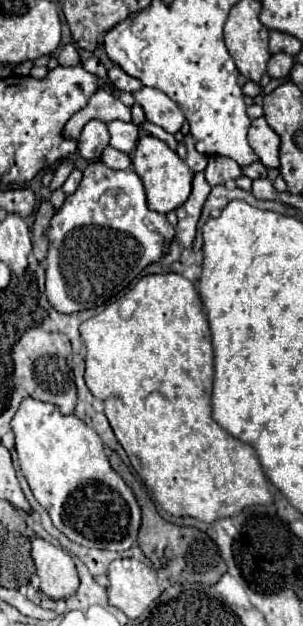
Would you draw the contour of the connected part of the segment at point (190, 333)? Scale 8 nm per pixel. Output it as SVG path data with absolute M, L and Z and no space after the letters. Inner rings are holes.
M176 272L148 274L148 276L140 278L122 298L110 301L100 314L82 322L80 324L80 334L82 334L82 340L86 344L86 358L84 358L84 362L86 362L86 372L84 372L86 386L90 388L90 392L96 398L104 398L106 418L108 418L118 442L126 450L132 468L140 474L140 479L150 490L148 493L152 499L160 504L168 514L192 516L192 518L198 518L202 522L216 522L224 516L238 514L246 506L272 504L272 494L270 494L270 488L268 488L268 480L262 472L256 450L250 444L246 444L246 442L234 438L232 434L228 434L220 424L216 424L212 420L210 398L212 398L212 378L214 378L214 354L212 354L212 344L210 344L210 326L208 326L208 318L204 314L200 294L196 292L196 286L188 278L184 278L182 274L176 274Z

